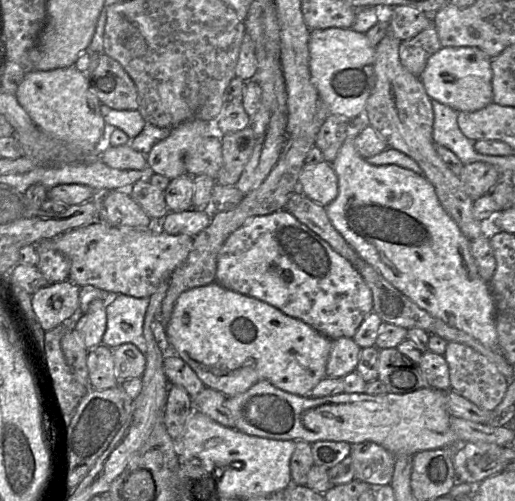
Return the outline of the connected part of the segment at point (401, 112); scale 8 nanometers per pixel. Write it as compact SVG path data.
M389 25L389 30L388 33L386 34L386 36L377 44L377 46L375 47L375 61L374 61L374 74L375 74L375 83L373 86L373 89L367 99L366 102L366 113L367 113L367 117L369 120L369 124L385 139L385 141L387 142L389 147L392 147L394 149L397 149L405 154L407 154L408 156L410 156L411 158L413 158L418 165L421 167L422 171L423 171L423 175L427 178L427 180L434 186L436 194L438 196L438 199L442 205L442 207L445 209L445 211L452 217L452 219L456 222L456 224L459 226L459 228L461 229L462 233L470 240L474 240L477 239L479 237L481 237L482 235L484 235L485 233L488 233L488 231L490 231L487 223L483 223L481 221L479 221L473 213L473 203L474 201L471 199L471 197L468 195L468 193L466 192L466 189L461 181L461 179L459 178L458 175L456 175L453 171L451 171L451 169L449 169L447 167L447 165L442 161L442 159L438 156L436 150L435 150L435 146L434 146L434 141L433 141L433 120L434 120L434 115L433 115L433 107L432 107L432 102L431 102L431 98L429 97L429 95L426 93L424 85L421 81L421 79L412 74L411 72L409 72L402 64L399 58L399 46L400 46L401 41L396 38L390 31L390 25Z

